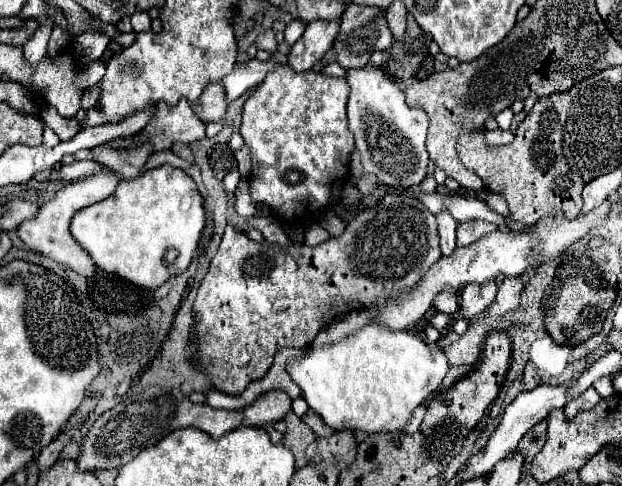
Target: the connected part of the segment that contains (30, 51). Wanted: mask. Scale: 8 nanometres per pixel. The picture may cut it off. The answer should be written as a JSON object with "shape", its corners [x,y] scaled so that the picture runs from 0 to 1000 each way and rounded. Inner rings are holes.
{"shape":[[[68,43],[61,51],[61,60],[55,64],[55,72],[39,88],[39,117],[45,130],[58,134],[71,113],[74,113],[74,93],[77,93],[77,80],[80,80],[80,68],[84,68],[84,47],[80,43]]]}

